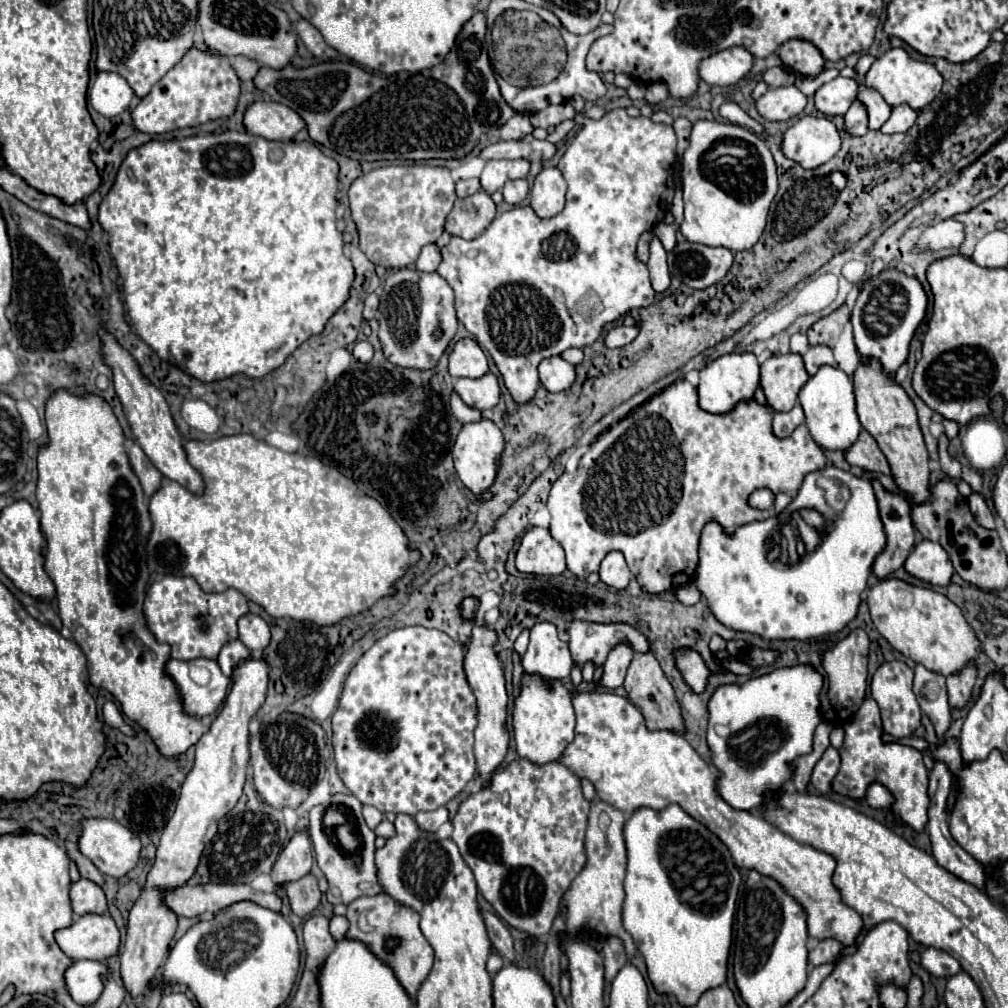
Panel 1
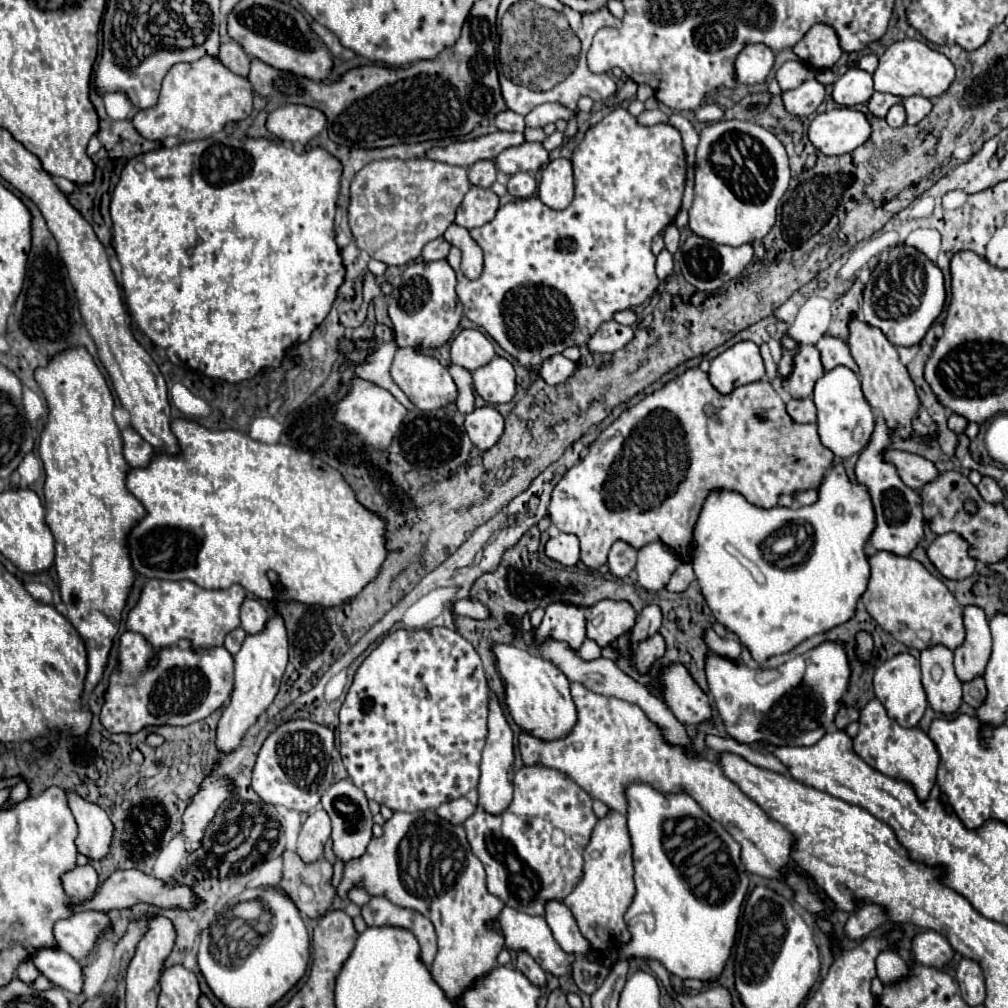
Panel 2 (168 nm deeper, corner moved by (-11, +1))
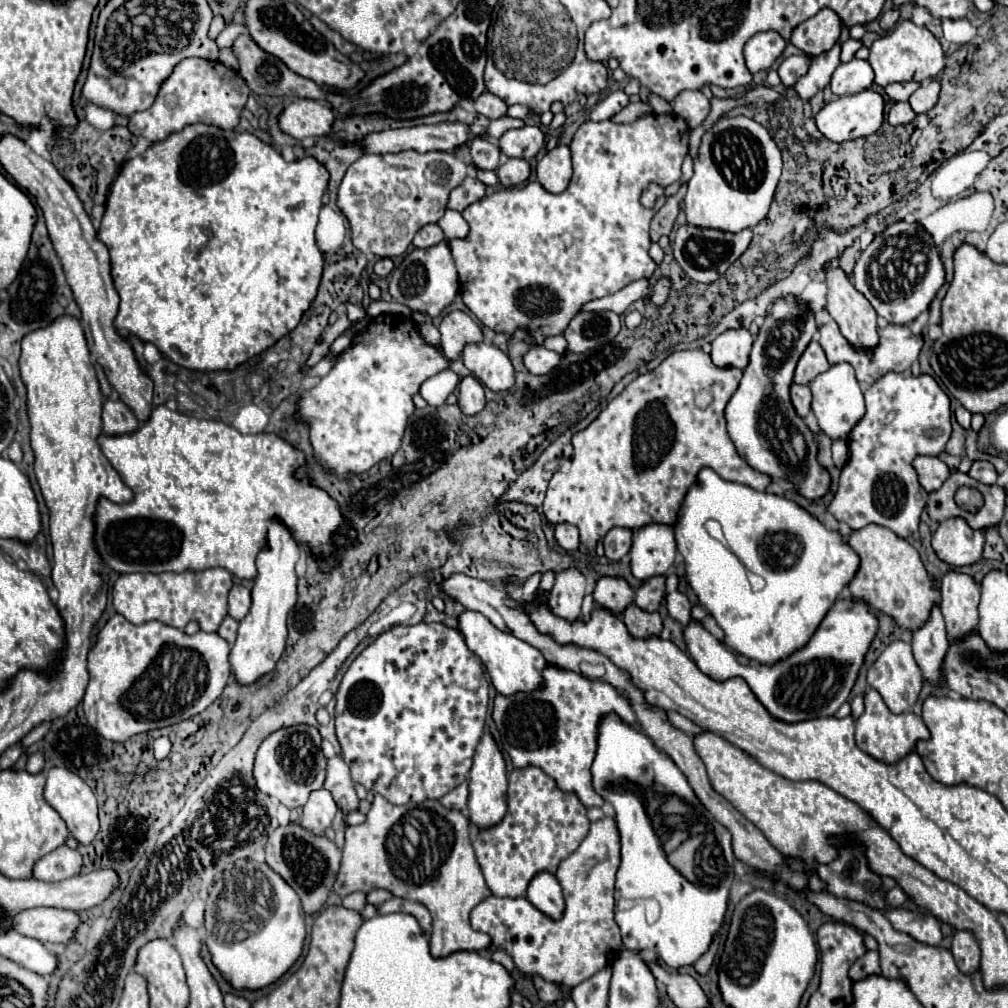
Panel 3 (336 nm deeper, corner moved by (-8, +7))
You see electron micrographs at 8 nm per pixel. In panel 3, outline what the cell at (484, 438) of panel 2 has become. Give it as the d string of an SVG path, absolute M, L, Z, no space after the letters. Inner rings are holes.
M468 374L460 380L458 384L458 406L464 414L472 416L478 414L484 408L486 400L484 400L484 388L480 384L480 380L476 380L476 376Z

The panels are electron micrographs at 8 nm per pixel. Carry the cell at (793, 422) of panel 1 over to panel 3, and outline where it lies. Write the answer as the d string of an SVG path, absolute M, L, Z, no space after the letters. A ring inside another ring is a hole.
M792 384L792 404L796 408L796 412L804 418L810 412L810 388L808 386L800 386L800 384Z

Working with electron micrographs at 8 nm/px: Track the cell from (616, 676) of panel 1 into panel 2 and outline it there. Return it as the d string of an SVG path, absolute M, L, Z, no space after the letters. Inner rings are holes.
M647 606L629 634L629 644L637 646L639 642L643 642L643 638L651 638L651 634L659 632L659 626L661 626L661 610L657 606Z

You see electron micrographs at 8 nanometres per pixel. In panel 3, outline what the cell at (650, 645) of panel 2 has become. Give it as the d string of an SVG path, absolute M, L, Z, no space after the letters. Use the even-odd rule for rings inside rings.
M634 602L624 610L622 620L634 638L658 636L662 632L662 618L658 612L644 612Z

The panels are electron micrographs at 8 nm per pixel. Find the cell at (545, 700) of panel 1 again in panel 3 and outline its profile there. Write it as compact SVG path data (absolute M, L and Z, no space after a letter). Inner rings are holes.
M464 610L458 616L458 630L464 636L466 646L482 660L486 672L490 674L494 688L500 694L510 696L516 692L530 692L530 690L542 686L540 672L546 666L546 660L538 648L530 646L528 642L524 642L508 632L498 630L484 614L472 612L472 610Z

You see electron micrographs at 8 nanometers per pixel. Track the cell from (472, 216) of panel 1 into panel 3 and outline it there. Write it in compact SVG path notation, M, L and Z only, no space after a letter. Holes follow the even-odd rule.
M466 176L466 178L462 180L462 184L456 186L456 188L450 192L448 208L462 212L464 208L468 208L468 206L474 204L476 200L480 200L480 198L484 196L484 192L486 192L486 186L484 186L478 178Z

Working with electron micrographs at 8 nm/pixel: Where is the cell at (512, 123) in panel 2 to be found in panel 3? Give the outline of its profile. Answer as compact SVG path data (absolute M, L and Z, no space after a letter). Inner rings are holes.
M482 92L474 102L474 108L478 114L484 114L486 118L494 120L494 118L500 118L500 116L506 116L506 104L504 100L500 100L498 96L492 96L490 92Z

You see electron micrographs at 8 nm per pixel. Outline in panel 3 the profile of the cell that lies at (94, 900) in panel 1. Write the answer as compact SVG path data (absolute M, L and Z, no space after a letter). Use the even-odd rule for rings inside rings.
M64 844L48 852L48 856L42 856L40 860L36 860L32 878L44 880L44 882L56 882L56 880L64 880L80 874L80 866L82 866L82 856L78 854L78 850L72 850Z

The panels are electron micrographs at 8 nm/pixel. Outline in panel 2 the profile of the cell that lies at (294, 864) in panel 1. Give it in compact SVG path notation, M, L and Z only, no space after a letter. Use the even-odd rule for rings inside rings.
M315 810L307 816L303 830L297 840L297 854L303 858L303 862L317 862L323 856L323 846L329 840L331 834L331 822L325 810Z

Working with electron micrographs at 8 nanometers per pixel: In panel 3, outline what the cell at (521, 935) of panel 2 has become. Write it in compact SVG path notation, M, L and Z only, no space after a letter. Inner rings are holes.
M602 818L602 820L590 824L588 836L582 840L582 844L566 860L560 862L560 866L556 870L558 882L562 886L564 900L566 900L564 916L560 920L552 920L546 914L536 912L536 906L532 906L522 896L520 898L488 896L470 912L470 924L472 924L474 930L484 932L492 938L488 952L502 948L514 960L518 972L522 972L524 976L528 976L528 978L540 976L548 982L574 988L580 982L584 982L586 978L590 978L592 974L596 974L598 970L610 966L614 956L622 950L620 930L618 930L618 924L614 922L614 878L616 878L618 866L620 866L618 828L616 828L614 818Z

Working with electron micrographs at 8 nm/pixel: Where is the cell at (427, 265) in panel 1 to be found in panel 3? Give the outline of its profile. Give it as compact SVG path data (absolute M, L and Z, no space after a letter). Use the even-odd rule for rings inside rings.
M426 224L424 228L420 228L420 230L416 232L412 244L414 244L416 248L430 248L430 246L442 242L442 240L444 240L442 228L440 228L438 224Z

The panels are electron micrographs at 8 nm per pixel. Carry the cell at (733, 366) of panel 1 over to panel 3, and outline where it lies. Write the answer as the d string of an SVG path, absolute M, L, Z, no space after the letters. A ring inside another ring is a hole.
M734 328L722 332L714 342L712 342L712 360L716 366L726 368L744 368L748 364L748 356L752 350L752 334L746 328Z

